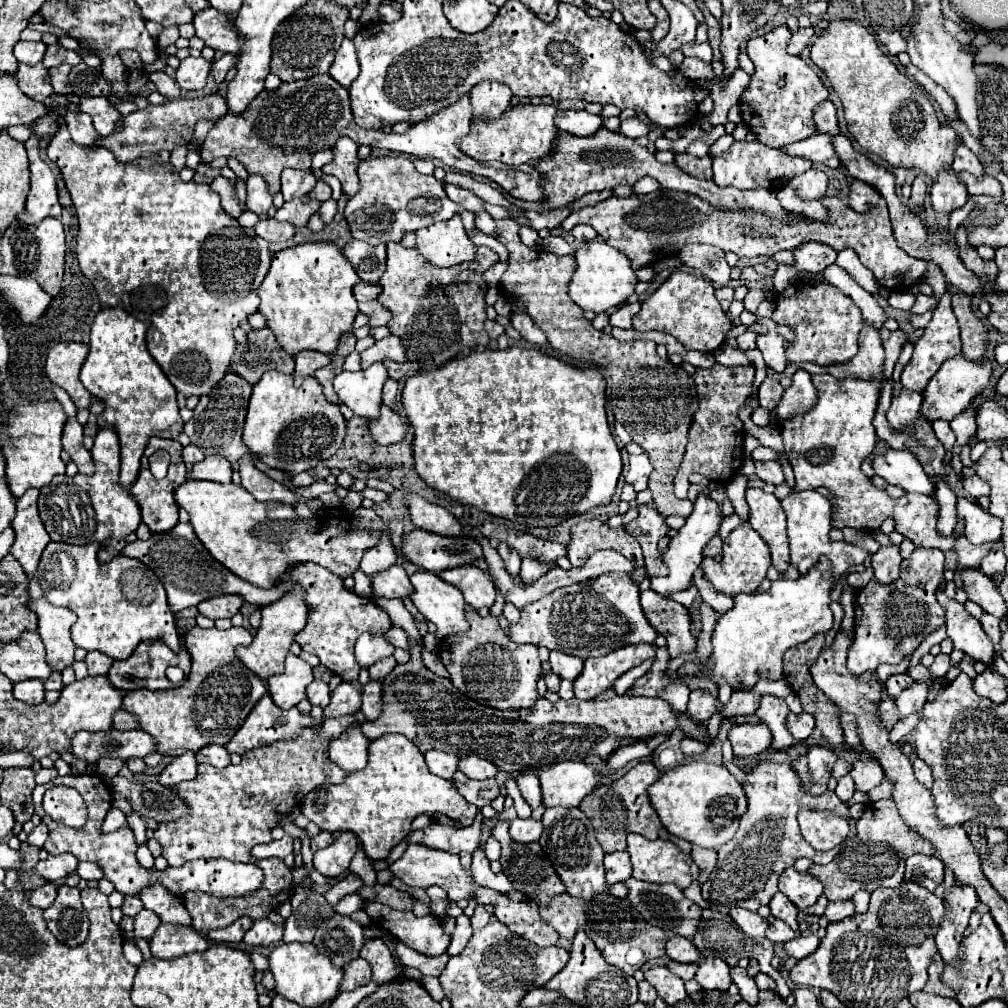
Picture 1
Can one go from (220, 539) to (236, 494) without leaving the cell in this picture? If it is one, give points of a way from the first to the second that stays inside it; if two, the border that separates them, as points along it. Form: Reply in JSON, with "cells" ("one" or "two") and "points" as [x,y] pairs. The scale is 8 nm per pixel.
{"cells":"one","points":[[234,517]]}

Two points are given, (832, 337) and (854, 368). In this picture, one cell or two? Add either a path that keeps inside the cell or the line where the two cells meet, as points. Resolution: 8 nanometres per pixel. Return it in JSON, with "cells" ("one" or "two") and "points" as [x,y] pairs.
{"cells":"two","points":[[787,365],[810,362],[829,367],[851,361],[859,349],[858,337],[862,330],[863,321]]}

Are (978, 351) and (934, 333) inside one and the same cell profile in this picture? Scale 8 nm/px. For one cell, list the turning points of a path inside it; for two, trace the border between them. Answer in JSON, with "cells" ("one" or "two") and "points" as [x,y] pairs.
{"cells":"two","points":[[951,293],[952,309],[954,315],[956,316],[956,319],[958,320],[959,332],[961,337],[961,354]]}

